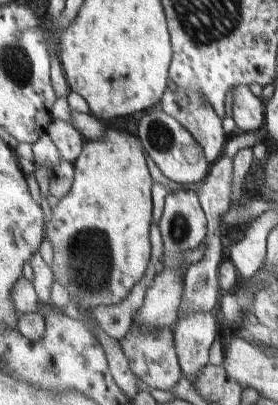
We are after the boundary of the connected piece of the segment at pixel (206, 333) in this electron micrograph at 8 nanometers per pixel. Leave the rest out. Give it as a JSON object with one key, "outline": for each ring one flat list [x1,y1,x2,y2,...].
{"outline":[[188,312,182,314,174,325,175,344,184,376,193,385,200,372,211,363,211,347,218,337,220,319,213,312]]}

